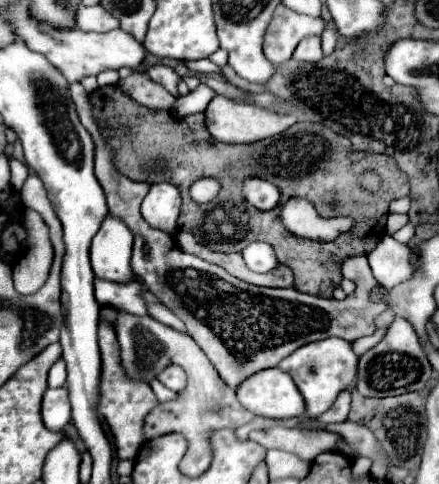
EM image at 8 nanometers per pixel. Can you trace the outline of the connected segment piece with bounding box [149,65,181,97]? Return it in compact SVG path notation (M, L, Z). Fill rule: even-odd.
M155 65L155 67L149 69L149 75L153 77L153 81L159 81L167 91L171 91L175 97L179 97L179 93L177 93L177 83L181 81L181 77L179 77L171 67Z

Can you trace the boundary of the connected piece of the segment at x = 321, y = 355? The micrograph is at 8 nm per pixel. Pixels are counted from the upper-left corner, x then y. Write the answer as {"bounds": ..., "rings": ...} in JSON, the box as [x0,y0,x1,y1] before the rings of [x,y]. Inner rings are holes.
{"bounds":[277,337,359,417],"rings":[[[329,337],[299,347],[291,355],[287,355],[277,367],[293,377],[297,389],[305,397],[307,417],[317,417],[335,403],[341,391],[349,391],[353,387],[357,379],[357,365],[359,365],[359,355],[355,355],[351,343],[341,337]]]}

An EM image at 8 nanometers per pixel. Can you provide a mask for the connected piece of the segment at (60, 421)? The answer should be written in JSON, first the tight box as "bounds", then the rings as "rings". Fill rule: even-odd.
{"bounds":[41,387,71,431],"rings":[[[65,387],[45,391],[41,415],[43,415],[45,427],[51,431],[61,431],[69,423],[71,405],[69,405],[69,397],[65,393]]]}

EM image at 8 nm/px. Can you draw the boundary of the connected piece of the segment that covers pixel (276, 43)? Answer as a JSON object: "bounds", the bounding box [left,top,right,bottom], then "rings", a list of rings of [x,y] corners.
{"bounds":[263,3,323,65],"rings":[[[279,3],[265,33],[263,53],[273,65],[279,65],[293,55],[293,49],[299,45],[301,39],[321,35],[321,31],[323,19],[295,13],[283,3]]]}

